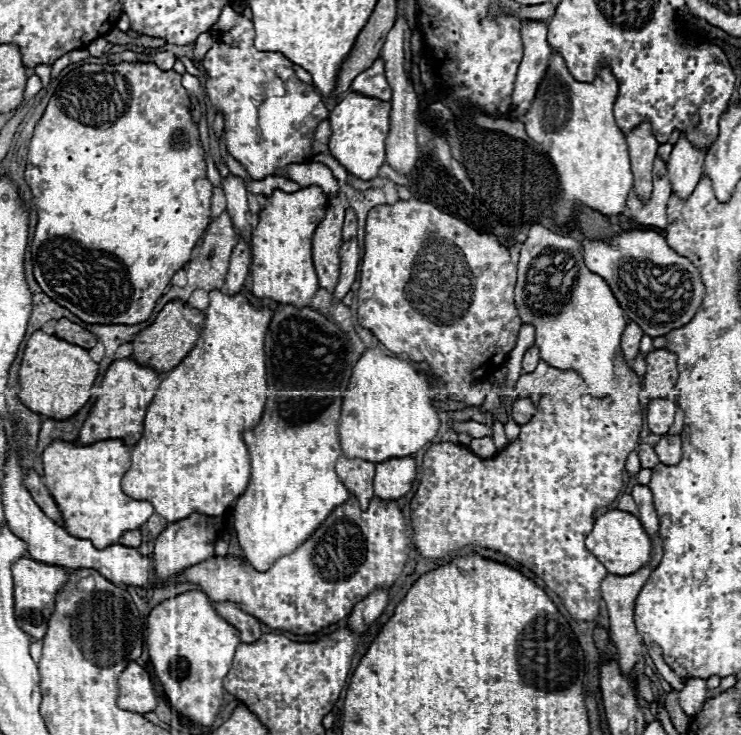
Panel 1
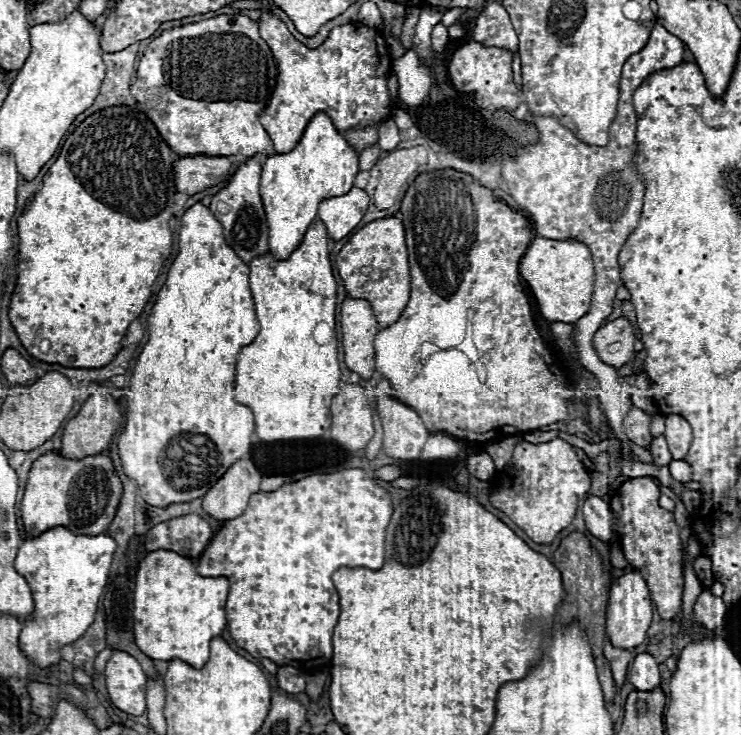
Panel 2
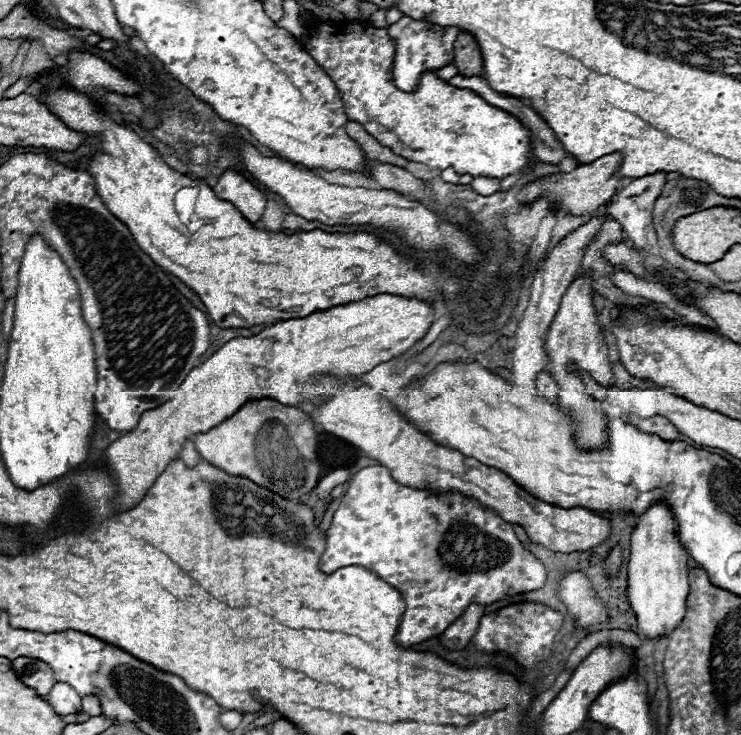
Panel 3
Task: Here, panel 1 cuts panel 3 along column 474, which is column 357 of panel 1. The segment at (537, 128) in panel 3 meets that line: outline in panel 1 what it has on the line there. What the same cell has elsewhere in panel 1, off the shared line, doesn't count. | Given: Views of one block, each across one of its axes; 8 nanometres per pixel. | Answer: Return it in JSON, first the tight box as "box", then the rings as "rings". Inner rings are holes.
{"box":[352,58,390,100],"rings":[[[376,58],[374,64],[362,72],[360,76],[354,78],[352,82],[352,92],[358,92],[362,96],[372,96],[380,100],[390,100],[390,84],[386,80],[386,70],[384,70],[384,60]]]}

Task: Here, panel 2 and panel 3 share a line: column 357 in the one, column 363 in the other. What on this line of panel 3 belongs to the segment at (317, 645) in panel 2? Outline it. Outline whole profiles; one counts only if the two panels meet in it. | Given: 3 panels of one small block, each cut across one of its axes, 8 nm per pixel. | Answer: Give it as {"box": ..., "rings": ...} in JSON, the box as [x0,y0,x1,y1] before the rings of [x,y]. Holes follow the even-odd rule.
{"box":[318,466,546,648],"rings":[[[368,466],[350,478],[326,532],[326,548],[318,566],[324,574],[332,574],[344,566],[362,566],[396,588],[406,600],[406,610],[394,636],[394,644],[400,648],[410,648],[442,634],[470,604],[488,606],[510,596],[538,590],[546,582],[544,564],[524,550],[512,524],[502,520],[494,510],[482,508],[478,500],[458,492],[432,494],[430,490],[404,486],[390,476],[386,466]]]}

